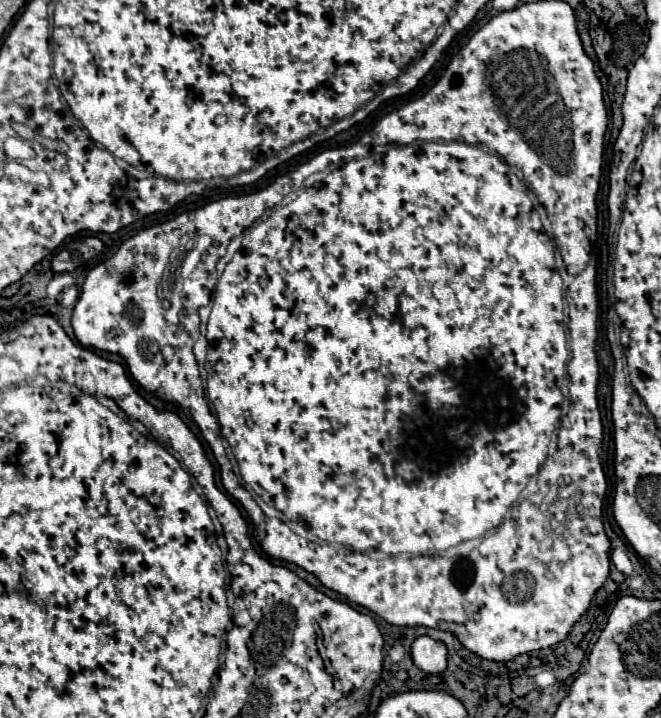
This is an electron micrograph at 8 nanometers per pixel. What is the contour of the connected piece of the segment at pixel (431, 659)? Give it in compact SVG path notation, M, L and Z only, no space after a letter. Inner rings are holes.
M420 635L410 645L410 657L412 657L412 663L424 673L438 675L446 671L448 649L442 641L434 641L428 635Z

